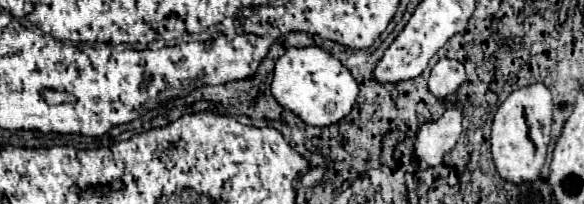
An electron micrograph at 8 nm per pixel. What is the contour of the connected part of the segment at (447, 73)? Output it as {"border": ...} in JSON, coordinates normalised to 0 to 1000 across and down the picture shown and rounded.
{"border":[[[757,284],[747,304],[747,324],[736,353],[733,382],[733,441],[740,451],[743,480],[760,490],[764,471],[784,451],[791,402],[798,387],[795,324],[784,294]]]}

